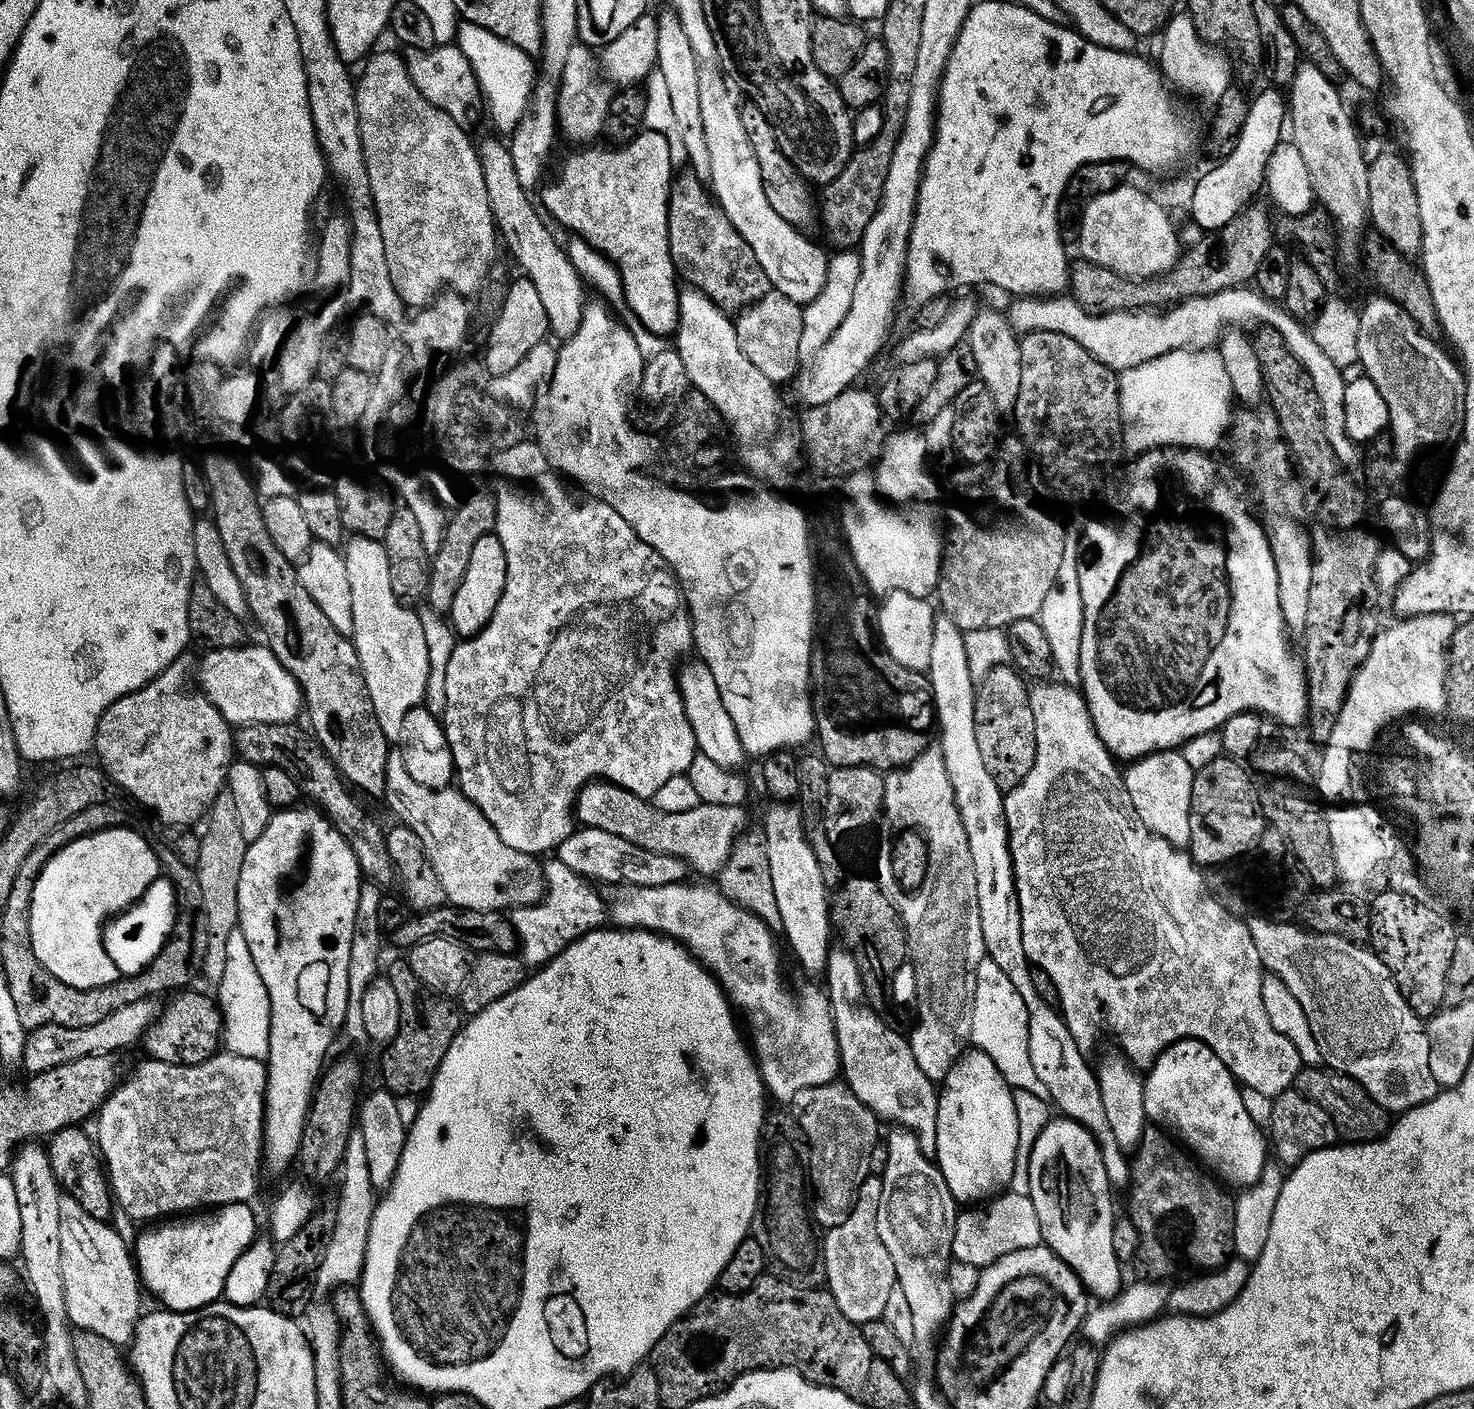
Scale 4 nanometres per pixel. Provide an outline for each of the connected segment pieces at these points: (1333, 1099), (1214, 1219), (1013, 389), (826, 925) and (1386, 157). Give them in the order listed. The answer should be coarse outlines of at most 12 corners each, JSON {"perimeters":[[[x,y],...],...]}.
{"perimeters":[[[1304,1066],[1294,1087],[1350,1144],[1378,1140],[1390,1113],[1354,1078]],[[1145,1127],[1130,1160],[1135,1275],[1179,1252],[1211,1270],[1235,1246],[1233,1197]],[[981,307],[966,343],[999,413],[1022,382],[1017,333],[1003,311]],[[795,803],[762,817],[782,936],[828,966],[829,889]],[[1403,155],[1369,159],[1368,220],[1420,255],[1418,194]]]}

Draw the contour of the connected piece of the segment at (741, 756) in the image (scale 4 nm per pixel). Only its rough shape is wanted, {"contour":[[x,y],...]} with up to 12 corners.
{"contour":[[685,659],[676,684],[699,755],[729,770],[746,753],[718,682]]}

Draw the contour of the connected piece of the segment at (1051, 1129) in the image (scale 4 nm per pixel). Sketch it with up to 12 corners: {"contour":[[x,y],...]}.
{"contour":[[1049,1119],[1029,1156],[1043,1243],[1097,1301],[1122,1290],[1098,1142]]}

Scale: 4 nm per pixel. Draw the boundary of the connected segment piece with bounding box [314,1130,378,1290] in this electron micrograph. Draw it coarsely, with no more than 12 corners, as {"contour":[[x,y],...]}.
{"contour":[[349,1134],[334,1201],[338,1222],[317,1289],[355,1285],[378,1196],[364,1135]]}

